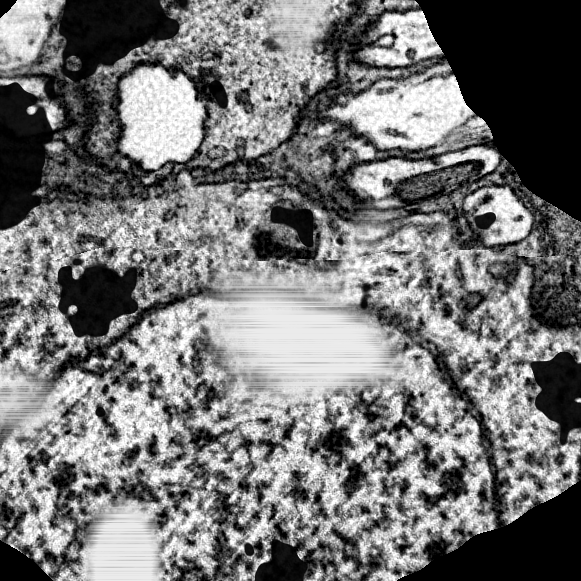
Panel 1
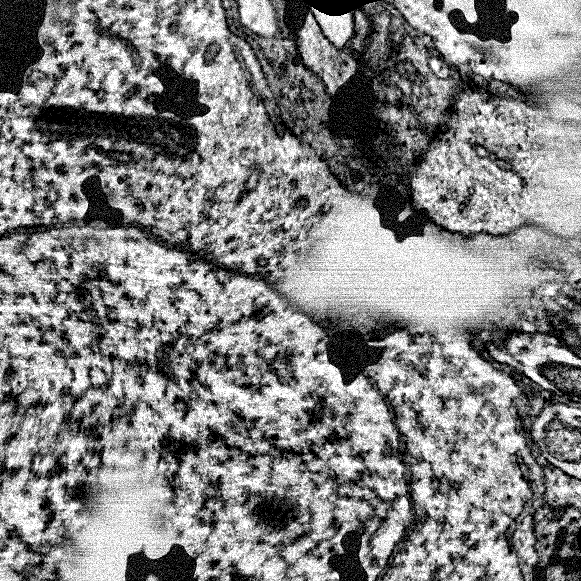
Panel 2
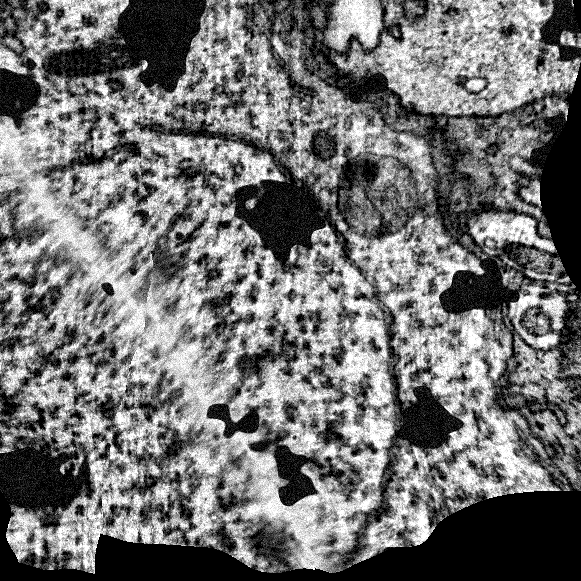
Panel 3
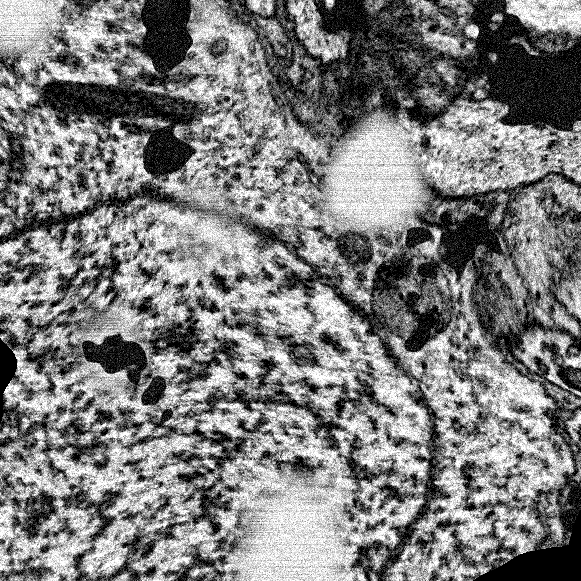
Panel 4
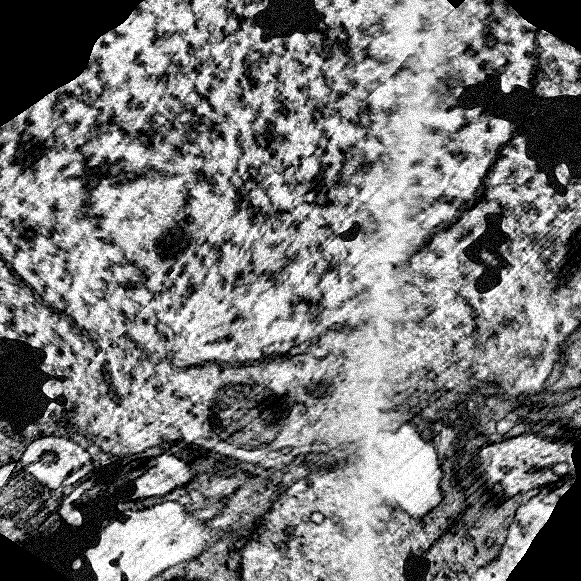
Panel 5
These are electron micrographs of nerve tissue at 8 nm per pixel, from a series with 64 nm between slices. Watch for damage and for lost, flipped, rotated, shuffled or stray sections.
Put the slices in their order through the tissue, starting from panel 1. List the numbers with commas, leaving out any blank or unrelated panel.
1, 5, 3, 4, 2

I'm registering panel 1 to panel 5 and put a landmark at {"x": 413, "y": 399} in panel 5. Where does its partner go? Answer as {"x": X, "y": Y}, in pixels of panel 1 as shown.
{"x": 144, "y": 186}

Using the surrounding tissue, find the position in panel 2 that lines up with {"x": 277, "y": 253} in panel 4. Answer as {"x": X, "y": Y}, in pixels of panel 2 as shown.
{"x": 252, "y": 290}

